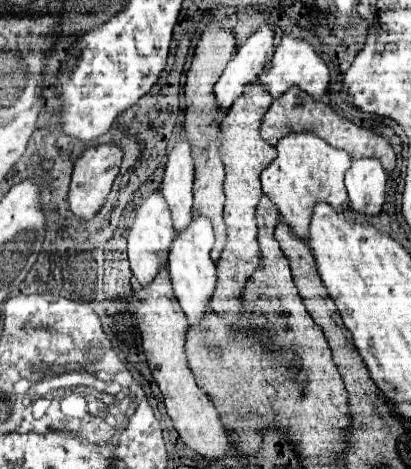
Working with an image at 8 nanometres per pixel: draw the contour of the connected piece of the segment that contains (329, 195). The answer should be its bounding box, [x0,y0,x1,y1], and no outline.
[261,133,351,239]

